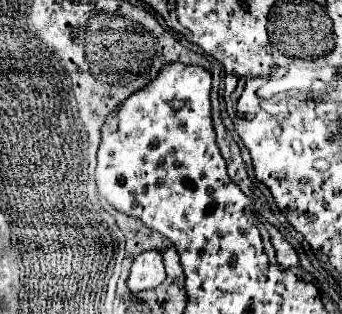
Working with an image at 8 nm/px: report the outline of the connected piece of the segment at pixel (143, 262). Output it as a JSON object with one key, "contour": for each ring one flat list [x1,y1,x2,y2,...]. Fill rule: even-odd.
{"contour":[[146,250,132,262,128,288,132,292,156,288,164,282,164,278,166,278,166,270,162,264,162,254,158,250]]}

